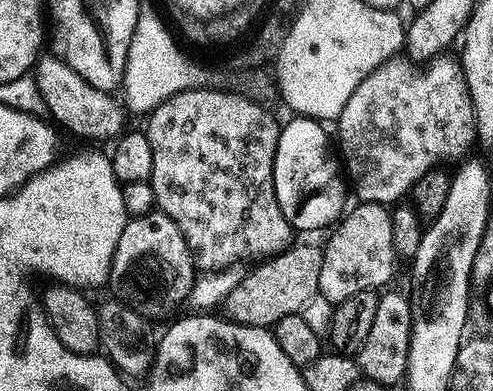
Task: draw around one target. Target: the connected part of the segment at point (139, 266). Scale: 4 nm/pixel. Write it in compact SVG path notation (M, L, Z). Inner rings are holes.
M159 209L148 215L129 218L128 224L122 229L122 237L118 237L118 245L114 249L114 257L110 265L107 286L119 302L127 305L137 316L145 315L148 319L164 319L167 315L175 316L180 306L189 302L192 285L196 282L198 268L192 262L192 251L182 237L182 229L170 221L170 217Z

